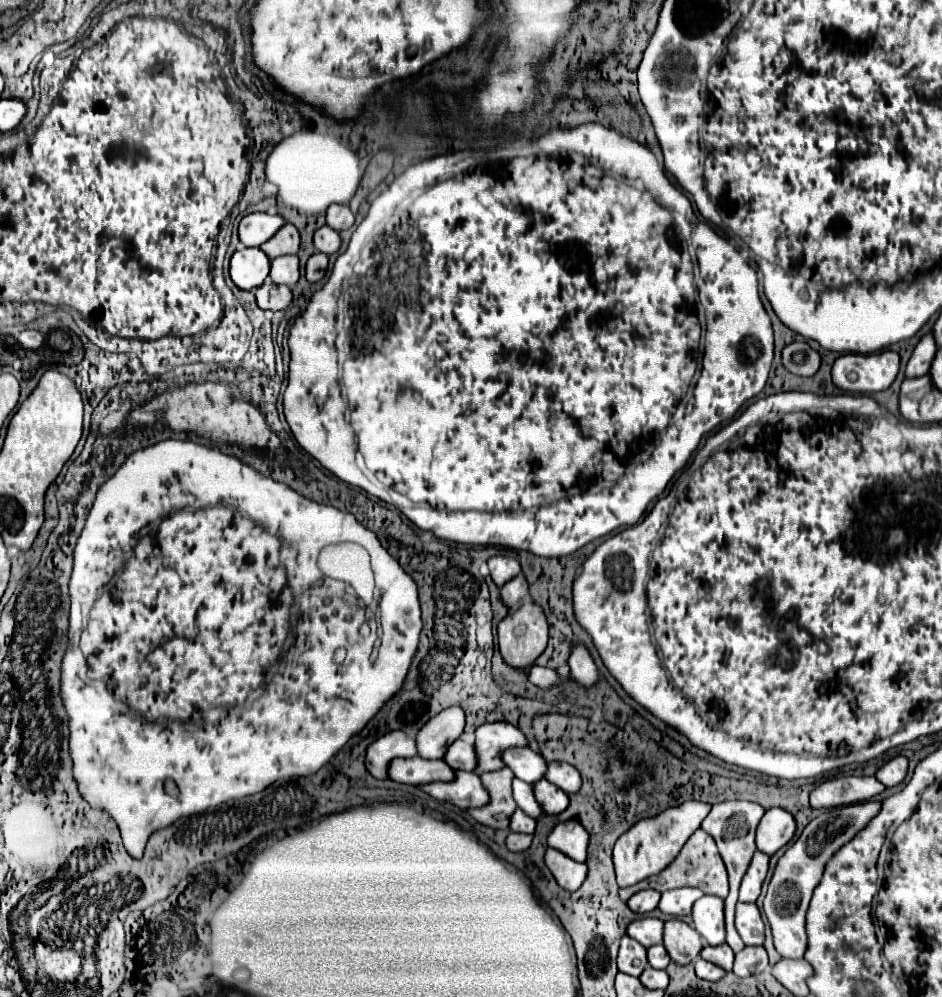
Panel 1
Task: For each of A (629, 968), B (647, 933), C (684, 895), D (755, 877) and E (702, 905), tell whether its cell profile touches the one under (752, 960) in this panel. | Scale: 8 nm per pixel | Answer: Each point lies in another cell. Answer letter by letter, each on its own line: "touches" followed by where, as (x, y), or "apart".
A: apart
B: apart
C: apart
D: apart
E: apart

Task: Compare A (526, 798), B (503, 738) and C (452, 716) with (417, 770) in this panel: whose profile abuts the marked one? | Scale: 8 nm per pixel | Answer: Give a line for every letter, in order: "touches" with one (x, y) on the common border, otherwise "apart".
A: apart
B: apart
C: touches (428, 758)

